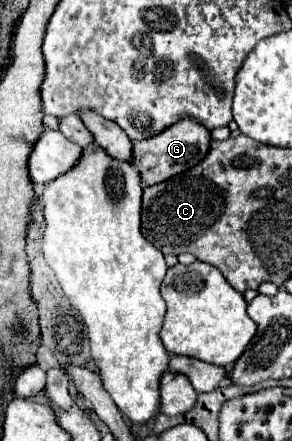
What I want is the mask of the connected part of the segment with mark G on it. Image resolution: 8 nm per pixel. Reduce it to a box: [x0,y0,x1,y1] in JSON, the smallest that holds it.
[132,118,210,186]

